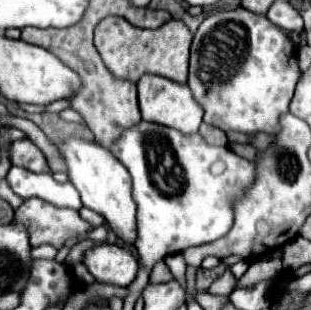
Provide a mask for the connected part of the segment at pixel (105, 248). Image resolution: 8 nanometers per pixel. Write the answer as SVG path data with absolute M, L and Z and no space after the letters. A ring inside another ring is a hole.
M95 245L85 251L83 265L97 283L111 283L119 287L131 285L137 275L137 257L119 245Z

